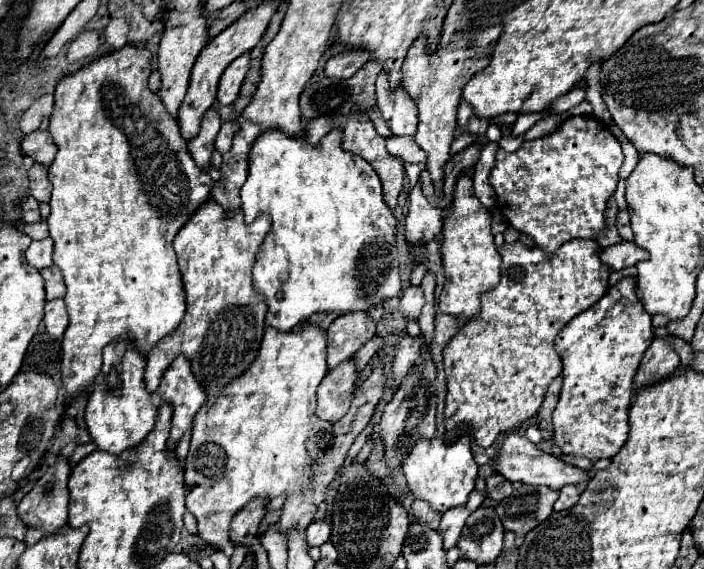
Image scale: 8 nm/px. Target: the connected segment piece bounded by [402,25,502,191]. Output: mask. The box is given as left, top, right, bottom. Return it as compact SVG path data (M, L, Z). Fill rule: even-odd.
M494 25L480 33L472 33L470 37L458 35L450 45L436 49L434 53L428 51L428 43L426 43L428 35L420 33L420 37L412 43L412 49L408 51L408 57L404 61L402 85L412 95L412 99L416 99L418 111L420 111L420 125L414 137L418 145L428 153L428 171L438 191L442 189L444 163L450 159L450 145L454 141L456 111L458 111L462 89L474 73L482 71L488 65L490 53L500 33L502 33L500 25Z

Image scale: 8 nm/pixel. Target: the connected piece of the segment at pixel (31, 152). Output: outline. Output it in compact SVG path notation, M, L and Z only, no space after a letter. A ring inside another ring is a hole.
M34 131L22 139L22 153L44 167L48 167L54 161L56 151L58 147L54 145L48 131Z

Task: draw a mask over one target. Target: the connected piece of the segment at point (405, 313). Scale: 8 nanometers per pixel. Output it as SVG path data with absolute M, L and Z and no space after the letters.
M408 283L408 287L404 287L402 297L400 297L400 305L398 311L406 321L418 321L420 311L424 307L424 295L422 289L418 285Z

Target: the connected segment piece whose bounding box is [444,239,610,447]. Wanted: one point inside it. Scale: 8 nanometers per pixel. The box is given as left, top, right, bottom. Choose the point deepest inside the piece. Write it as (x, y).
(499, 365)

